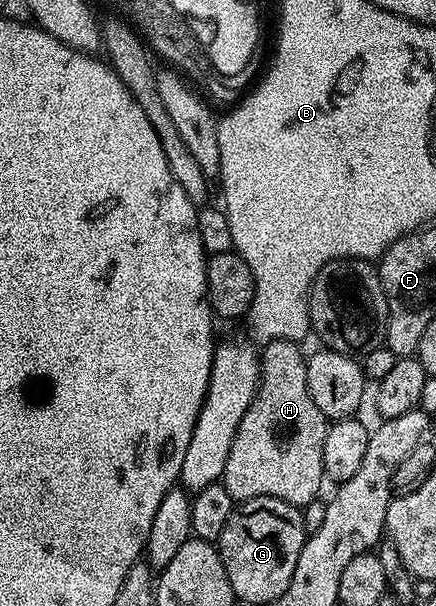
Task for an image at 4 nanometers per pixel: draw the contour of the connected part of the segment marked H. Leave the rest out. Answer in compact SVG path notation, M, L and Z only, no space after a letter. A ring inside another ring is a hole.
M271 340L261 349L258 389L252 398L252 406L248 406L248 414L240 418L240 430L236 430L236 438L232 438L232 450L228 450L228 466L224 466L220 481L236 502L257 496L275 496L289 504L305 506L319 499L318 491L324 485L322 467L328 421L320 406L312 402L312 394L308 394L308 356L298 348L301 347L292 340Z

